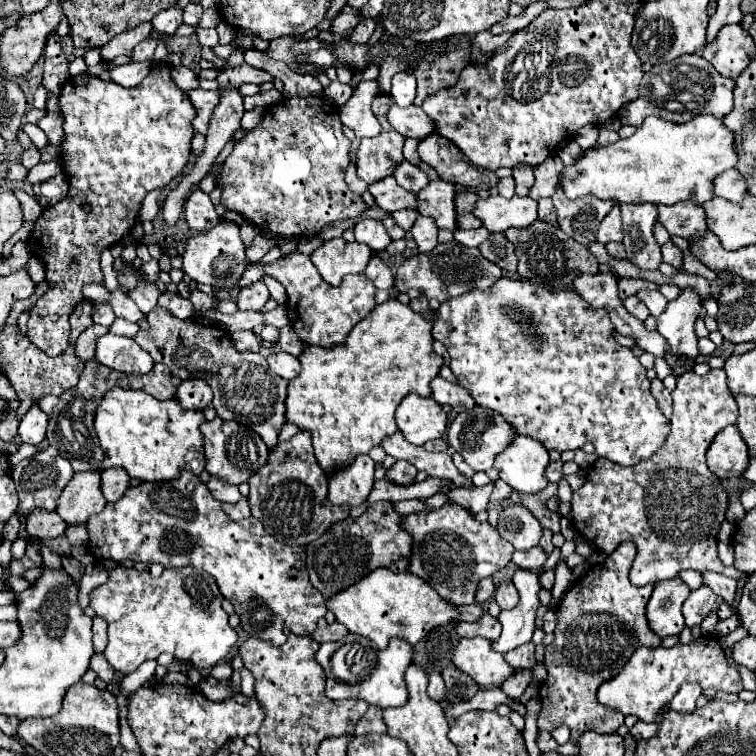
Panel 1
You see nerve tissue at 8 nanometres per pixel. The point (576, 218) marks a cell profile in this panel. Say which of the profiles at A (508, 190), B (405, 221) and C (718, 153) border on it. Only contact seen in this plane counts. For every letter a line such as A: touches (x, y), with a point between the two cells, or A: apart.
A: apart
B: apart
C: touches (585, 195)

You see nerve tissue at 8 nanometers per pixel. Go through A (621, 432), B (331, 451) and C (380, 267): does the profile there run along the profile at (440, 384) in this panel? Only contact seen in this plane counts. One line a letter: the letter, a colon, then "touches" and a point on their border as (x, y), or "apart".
A: touches (467, 392)
B: touches (430, 384)
C: apart

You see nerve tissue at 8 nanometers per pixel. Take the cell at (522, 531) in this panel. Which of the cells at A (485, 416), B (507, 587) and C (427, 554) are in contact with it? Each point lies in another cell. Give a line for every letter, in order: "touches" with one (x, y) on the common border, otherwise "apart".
A: apart
B: apart
C: touches (505, 538)

